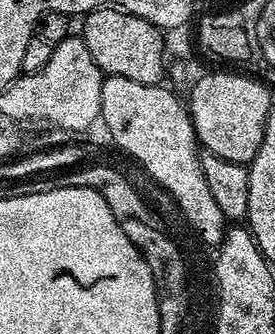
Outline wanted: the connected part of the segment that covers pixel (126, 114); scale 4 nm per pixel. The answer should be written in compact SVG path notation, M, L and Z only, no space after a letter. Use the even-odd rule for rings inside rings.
M108 75L102 81L102 113L101 122L106 122L114 143L122 151L127 151L168 194L174 198L180 214L186 218L186 223L206 243L217 245L226 236L228 221L224 213L220 213L212 193L208 189L208 181L204 177L200 144L194 138L194 126L185 102L182 103L166 88L166 85L156 83L141 83L128 81L128 77Z

